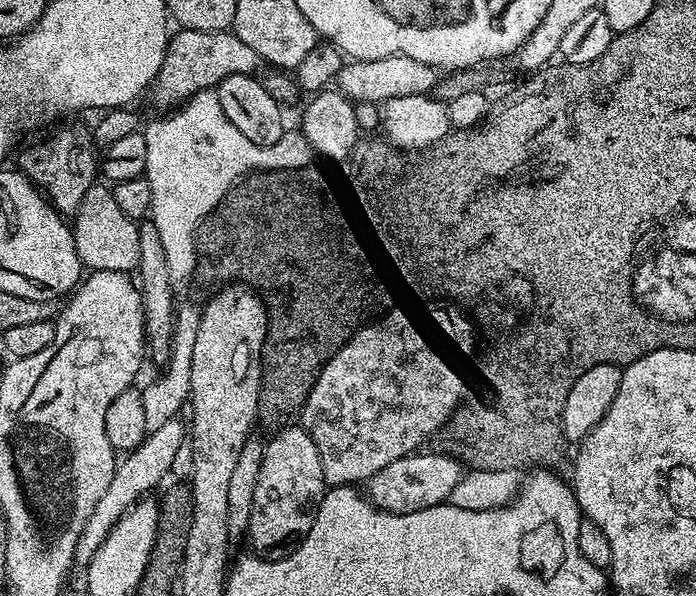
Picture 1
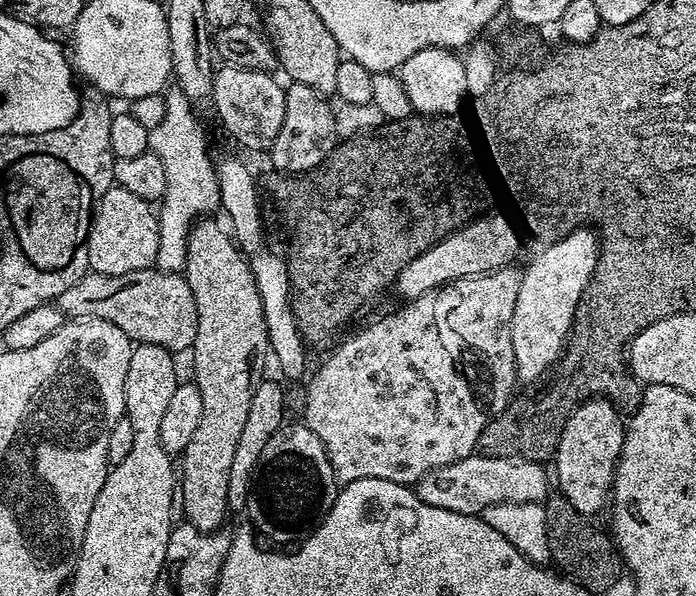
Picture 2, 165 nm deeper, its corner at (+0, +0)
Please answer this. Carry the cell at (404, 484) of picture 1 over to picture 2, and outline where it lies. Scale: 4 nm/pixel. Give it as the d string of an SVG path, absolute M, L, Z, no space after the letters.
M473 454L446 466L431 468L422 479L416 481L414 491L418 499L426 502L426 506L438 506L454 514L480 516L486 506L494 506L498 502L541 503L549 495L548 480L550 484L549 473L548 476L544 473L542 465L543 463L524 460L520 456L502 458Z

